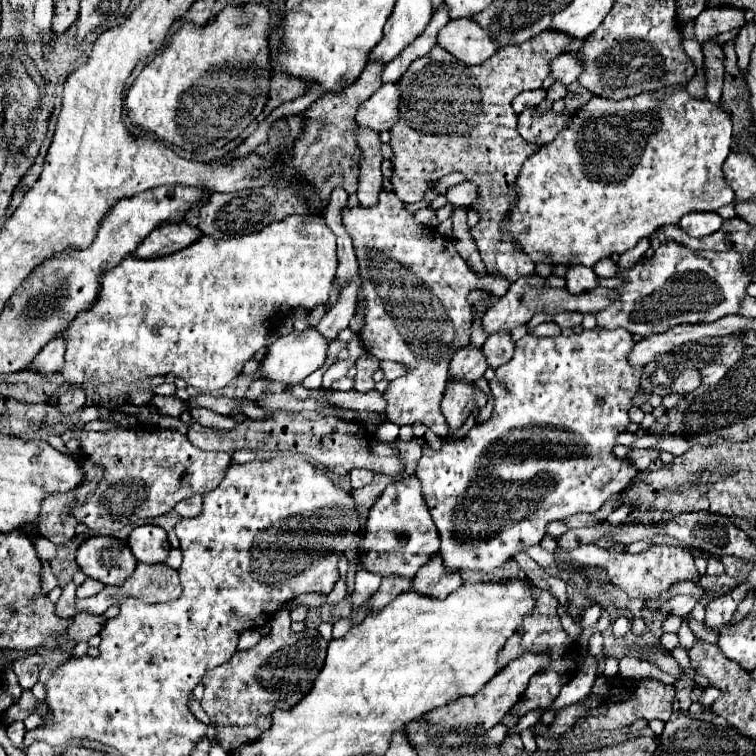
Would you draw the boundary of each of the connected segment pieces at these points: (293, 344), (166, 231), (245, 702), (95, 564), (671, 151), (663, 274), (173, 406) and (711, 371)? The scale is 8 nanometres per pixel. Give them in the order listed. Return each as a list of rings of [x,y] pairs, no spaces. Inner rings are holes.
[[[305,328],[303,332],[293,330],[287,336],[279,336],[277,342],[269,346],[265,360],[261,362],[261,376],[277,382],[301,384],[311,372],[315,372],[325,364],[327,350],[329,350],[329,340],[321,338],[317,328]]]
[[[185,222],[159,226],[139,244],[139,250],[135,250],[135,254],[131,254],[131,256],[139,258],[139,260],[169,256],[173,252],[179,252],[179,250],[187,248],[199,236],[201,236],[201,232],[197,228],[185,224]]]
[[[279,610],[275,618],[271,620],[271,634],[263,636],[259,644],[255,644],[249,650],[237,652],[229,662],[217,666],[215,670],[209,670],[203,678],[205,684],[205,694],[201,700],[203,710],[209,714],[211,722],[217,724],[217,738],[219,744],[225,748],[225,752],[231,752],[243,744],[255,742],[263,732],[271,728],[273,722],[273,712],[275,710],[291,710],[297,706],[297,702],[303,700],[303,694],[309,694],[317,674],[321,672],[325,664],[325,654],[327,654],[327,642],[319,636],[317,630],[303,630],[303,632],[293,632],[291,630],[291,618],[289,610]]]
[[[91,536],[77,548],[79,568],[103,584],[123,584],[135,570],[135,556],[125,540],[113,536]]]
[[[667,86],[663,90],[639,94],[639,96],[625,98],[625,100],[593,98],[591,102],[583,104],[577,110],[577,114],[575,114],[575,118],[573,118],[573,122],[567,130],[563,130],[553,142],[541,146],[539,152],[529,156],[529,160],[523,164],[521,174],[517,178],[517,184],[515,184],[519,204],[511,212],[511,218],[507,222],[507,230],[521,244],[523,252],[531,256],[531,260],[535,264],[545,262],[545,264],[565,264],[565,266],[573,266],[573,264],[593,266],[597,260],[601,260],[605,256],[611,256],[613,252],[623,254],[625,250],[635,246],[641,238],[651,236],[657,230],[657,226],[677,224],[685,214],[689,214],[693,210],[717,212],[717,208],[721,208],[725,204],[731,204],[735,200],[735,192],[731,190],[731,186],[727,186],[727,178],[723,178],[723,168],[721,168],[727,154],[731,152],[731,136],[733,136],[733,132],[731,132],[729,114],[725,110],[719,110],[709,100],[691,98],[687,94],[685,86]]]
[[[663,242],[653,258],[641,258],[627,270],[617,270],[623,286],[617,288],[617,300],[597,314],[603,328],[625,328],[631,334],[653,336],[679,324],[715,322],[729,314],[739,314],[751,280],[743,270],[739,252],[687,250],[677,242]]]
[[[153,396],[149,404],[155,406],[155,408],[159,408],[159,412],[169,414],[169,416],[179,416],[181,412],[189,410],[189,406],[183,400],[175,398],[175,396]]]
[[[709,364],[701,370],[701,378],[703,378],[703,384],[715,384],[719,382],[723,376],[727,374],[727,366],[723,364]]]

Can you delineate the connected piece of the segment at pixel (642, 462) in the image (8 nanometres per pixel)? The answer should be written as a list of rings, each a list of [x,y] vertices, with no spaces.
[[[633,448],[633,450],[627,454],[627,460],[633,462],[633,464],[639,468],[639,472],[645,472],[647,466],[649,466],[649,462],[653,462],[653,460],[657,460],[657,458],[659,458],[659,450],[653,450],[653,448],[647,448],[647,450]]]

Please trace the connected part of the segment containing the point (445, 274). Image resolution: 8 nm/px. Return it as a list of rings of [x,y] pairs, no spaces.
[[[381,192],[379,204],[373,208],[343,208],[343,224],[353,238],[355,254],[359,260],[359,274],[363,278],[361,292],[365,296],[365,324],[361,328],[361,338],[365,350],[379,360],[395,360],[407,366],[407,374],[403,378],[389,383],[385,390],[387,400],[387,420],[399,426],[423,422],[435,434],[445,436],[449,426],[439,410],[445,382],[449,378],[449,362],[457,348],[469,344],[469,330],[471,330],[471,306],[467,296],[479,288],[486,288],[495,296],[503,296],[511,283],[506,279],[491,274],[477,274],[473,272],[467,262],[459,256],[453,248],[453,242],[435,230],[417,224],[413,214],[405,208],[405,202],[399,202],[393,192]]]

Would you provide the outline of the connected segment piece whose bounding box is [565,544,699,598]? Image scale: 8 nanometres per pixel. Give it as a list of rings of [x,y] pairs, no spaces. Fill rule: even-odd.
[[[585,544],[575,550],[565,550],[565,552],[569,554],[571,560],[575,560],[581,566],[603,566],[611,578],[611,584],[625,590],[627,596],[631,596],[631,598],[635,598],[635,596],[653,598],[653,596],[659,596],[661,592],[665,592],[673,582],[695,580],[699,576],[697,568],[693,564],[693,552],[685,546],[651,546],[649,550],[645,550],[641,554],[621,552],[621,554],[611,556],[595,544]]]

